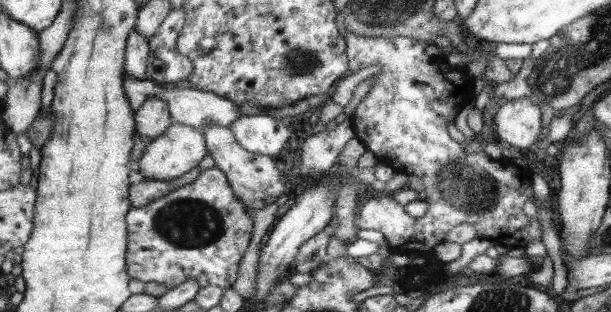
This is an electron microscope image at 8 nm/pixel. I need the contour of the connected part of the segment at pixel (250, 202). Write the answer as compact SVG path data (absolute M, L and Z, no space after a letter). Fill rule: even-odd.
M205 123L202 133L207 150L215 162L214 167L225 175L237 201L245 205L246 209L250 209L249 215L254 209L262 209L274 203L283 194L284 186L281 184L274 158L245 151L236 142L236 138L233 137L229 128L215 125L215 123L211 123L211 125Z

